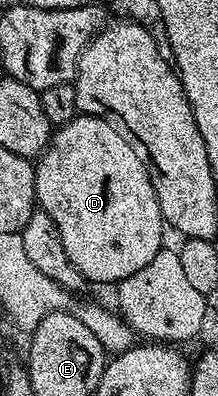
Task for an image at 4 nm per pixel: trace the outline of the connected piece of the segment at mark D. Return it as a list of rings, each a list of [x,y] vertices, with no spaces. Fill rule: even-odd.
[[[77,113],[70,124],[55,127],[52,139],[43,154],[35,159],[34,165],[39,209],[46,211],[50,220],[58,224],[58,236],[62,236],[62,248],[66,248],[70,264],[74,264],[89,283],[120,283],[140,268],[145,268],[165,245],[166,223],[154,184],[134,148],[130,148],[130,144],[126,144],[126,140],[122,140],[106,120],[92,114]]]

